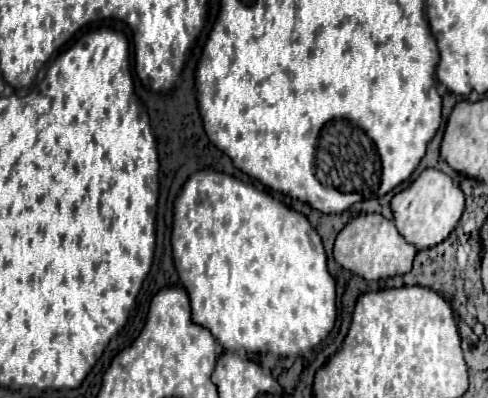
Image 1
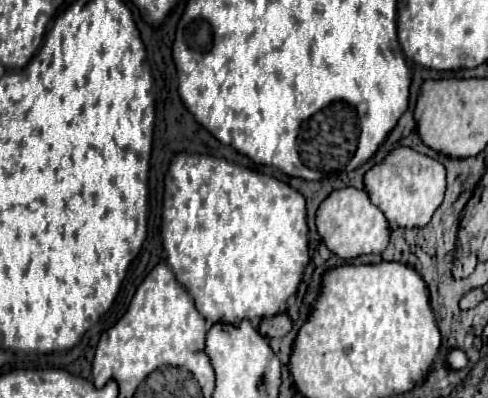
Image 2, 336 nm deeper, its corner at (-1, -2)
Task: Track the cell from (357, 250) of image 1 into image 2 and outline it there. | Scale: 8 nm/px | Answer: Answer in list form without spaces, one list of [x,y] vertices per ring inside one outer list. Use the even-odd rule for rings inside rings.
[[[347,187],[333,191],[317,211],[317,231],[323,237],[327,249],[341,259],[355,259],[359,255],[379,255],[389,245],[389,223],[385,215],[369,201],[367,191]]]

